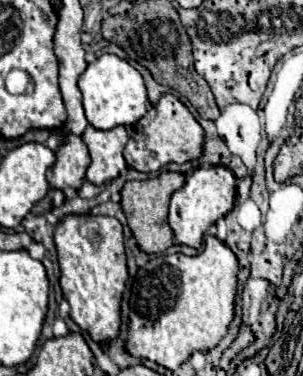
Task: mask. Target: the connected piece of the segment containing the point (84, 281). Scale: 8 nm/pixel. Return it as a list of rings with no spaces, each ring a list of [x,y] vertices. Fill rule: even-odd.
[[[71,214],[55,226],[53,240],[61,268],[61,290],[71,306],[69,316],[79,328],[85,328],[97,344],[115,340],[121,328],[121,298],[129,278],[121,222],[109,216],[85,216],[83,220]]]

